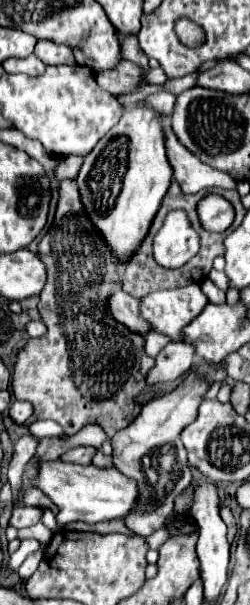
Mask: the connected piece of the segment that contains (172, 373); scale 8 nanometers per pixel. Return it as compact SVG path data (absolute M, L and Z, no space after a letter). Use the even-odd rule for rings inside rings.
M170 341L156 357L156 365L150 369L146 383L156 381L176 381L188 371L188 365L194 361L194 349L186 343Z

